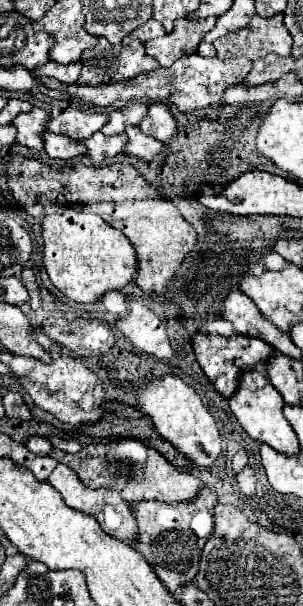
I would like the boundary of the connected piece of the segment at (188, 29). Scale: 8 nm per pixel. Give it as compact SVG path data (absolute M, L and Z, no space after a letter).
M207 17L201 21L177 19L173 31L169 35L159 37L159 39L147 41L145 51L151 57L155 57L161 67L169 67L181 55L195 53L203 35L215 27L215 21L217 21L215 17Z

